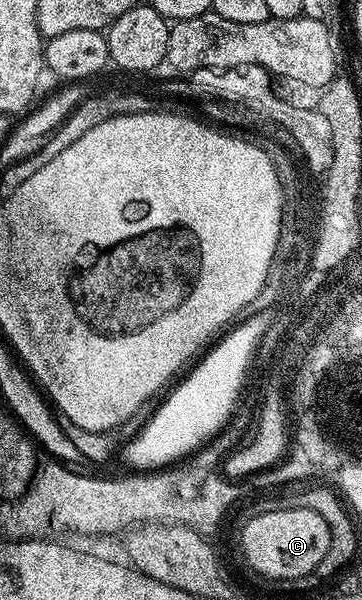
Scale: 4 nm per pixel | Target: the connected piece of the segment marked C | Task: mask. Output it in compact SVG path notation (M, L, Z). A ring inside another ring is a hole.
M298 505L279 507L276 511L263 511L255 515L243 527L243 555L246 566L252 567L265 578L295 579L305 577L314 572L315 566L323 560L329 549L329 525L325 525L325 517L317 517L313 509L305 509Z

